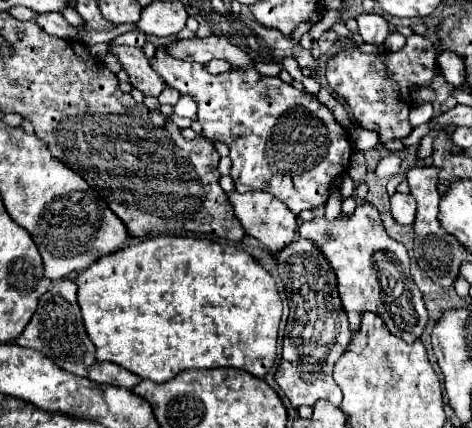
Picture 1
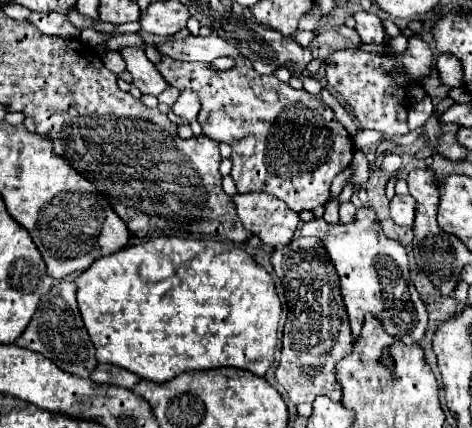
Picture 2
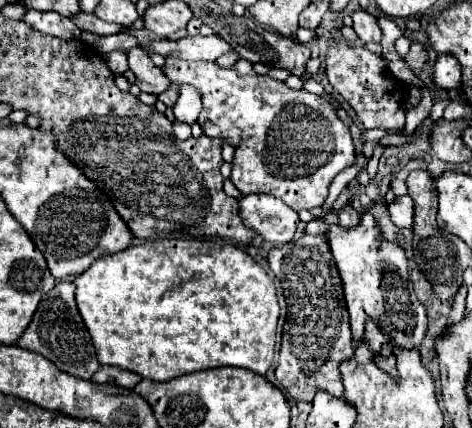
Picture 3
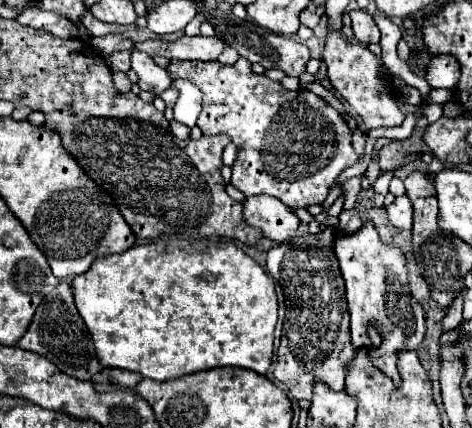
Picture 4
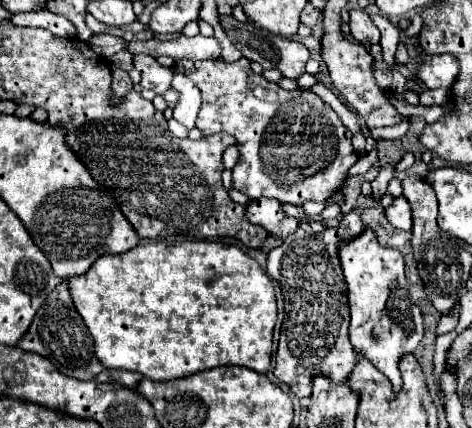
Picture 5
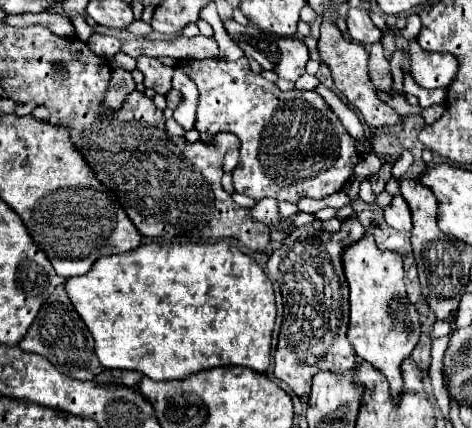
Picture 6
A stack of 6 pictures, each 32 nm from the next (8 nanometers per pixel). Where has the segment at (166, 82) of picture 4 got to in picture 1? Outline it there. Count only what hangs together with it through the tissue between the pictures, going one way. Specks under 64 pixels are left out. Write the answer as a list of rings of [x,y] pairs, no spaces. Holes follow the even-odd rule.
[[[110,46],[110,52],[120,58],[124,70],[130,74],[130,84],[144,96],[158,96],[166,88],[162,76],[158,76],[154,68],[150,68],[150,62],[144,56],[142,48]]]

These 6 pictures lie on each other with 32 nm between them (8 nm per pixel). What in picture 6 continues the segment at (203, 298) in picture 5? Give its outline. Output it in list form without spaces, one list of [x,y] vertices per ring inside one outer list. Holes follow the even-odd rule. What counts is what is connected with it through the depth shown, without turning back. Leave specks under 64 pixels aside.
[[[219,240],[216,244],[211,243],[179,243],[166,244],[166,242],[153,241],[150,244],[140,244],[138,248],[126,252],[126,254],[114,254],[104,256],[96,260],[92,270],[78,278],[66,280],[66,294],[72,300],[72,306],[88,326],[90,334],[96,342],[96,356],[104,368],[122,368],[122,370],[138,370],[144,376],[152,380],[184,380],[190,374],[196,374],[200,370],[216,368],[216,366],[246,366],[256,372],[266,372],[270,364],[270,340],[272,340],[272,328],[276,320],[276,304],[274,304],[274,286],[270,278],[264,274],[264,270],[244,252],[240,252],[237,246]]]

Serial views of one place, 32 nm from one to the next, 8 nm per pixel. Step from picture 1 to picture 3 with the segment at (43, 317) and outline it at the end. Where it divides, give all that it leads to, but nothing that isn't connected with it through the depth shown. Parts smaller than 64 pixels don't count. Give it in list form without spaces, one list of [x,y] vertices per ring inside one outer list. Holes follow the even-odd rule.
[[[60,280],[54,290],[42,296],[42,302],[38,304],[38,310],[34,312],[34,318],[22,338],[18,340],[20,348],[38,352],[52,360],[62,372],[78,376],[82,380],[90,380],[92,374],[100,368],[100,362],[96,360],[94,344],[90,340],[90,334],[82,322],[82,316],[76,308],[74,300],[74,284],[68,280]]]

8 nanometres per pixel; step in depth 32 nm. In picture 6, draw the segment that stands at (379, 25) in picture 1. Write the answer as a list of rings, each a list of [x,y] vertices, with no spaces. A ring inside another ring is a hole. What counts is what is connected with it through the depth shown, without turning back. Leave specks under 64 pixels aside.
[[[350,8],[346,16],[346,24],[348,24],[350,38],[366,48],[370,48],[374,42],[380,40],[380,30],[374,26],[368,12],[362,8]]]

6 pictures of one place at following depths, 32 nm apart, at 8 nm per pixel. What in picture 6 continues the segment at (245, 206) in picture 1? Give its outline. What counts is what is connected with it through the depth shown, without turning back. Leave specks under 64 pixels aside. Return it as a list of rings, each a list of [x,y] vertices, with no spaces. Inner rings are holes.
[[[264,198],[264,200],[260,200],[260,202],[250,210],[250,216],[252,216],[254,220],[264,222],[266,226],[280,222],[280,218],[282,218],[280,212],[278,212],[278,202],[272,200],[272,198]]]

